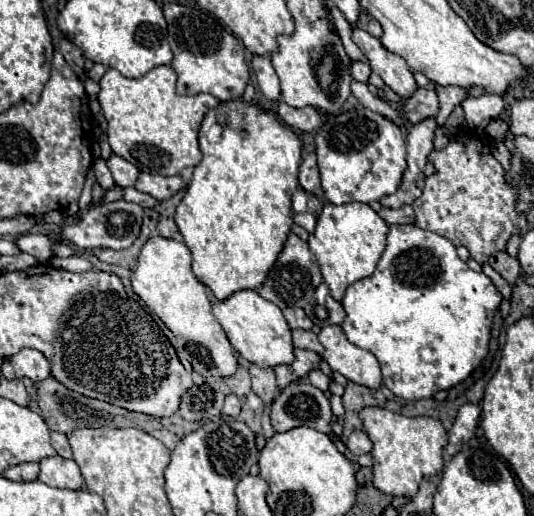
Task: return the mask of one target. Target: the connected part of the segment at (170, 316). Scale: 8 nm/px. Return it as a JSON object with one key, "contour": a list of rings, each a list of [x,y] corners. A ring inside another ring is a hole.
{"contour":[[[160,235],[148,239],[140,249],[136,269],[132,271],[132,289],[166,323],[166,327],[184,341],[188,361],[196,373],[204,377],[234,375],[234,349],[220,323],[214,319],[208,289],[192,273],[192,253],[184,243]]]}

